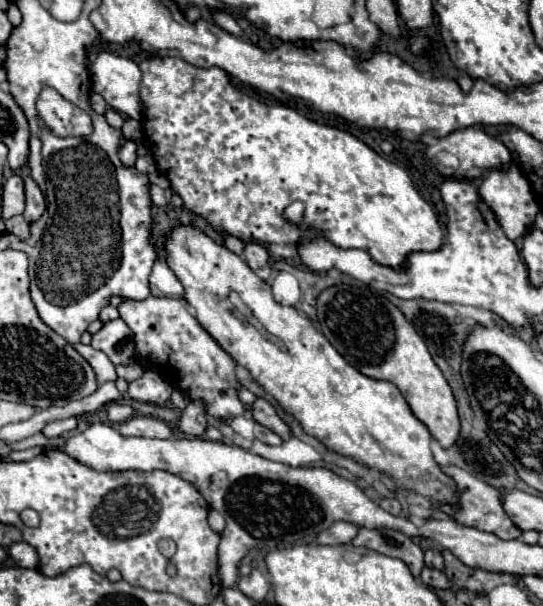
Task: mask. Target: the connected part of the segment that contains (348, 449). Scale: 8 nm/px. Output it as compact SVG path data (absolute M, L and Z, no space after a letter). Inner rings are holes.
M172 227L164 235L164 251L166 263L182 283L184 299L192 307L198 323L300 421L308 435L336 453L356 457L366 467L400 479L406 489L426 495L434 503L456 503L454 481L444 475L434 461L430 451L432 437L426 425L412 415L394 383L370 379L346 363L310 319L300 317L294 307L276 303L270 285L260 279L240 255L216 243L198 227ZM230 289L240 295L250 317L230 303ZM264 333L282 341L286 349L280 349L280 345Z

